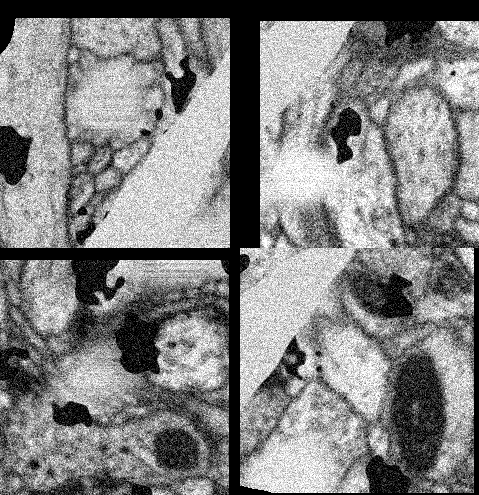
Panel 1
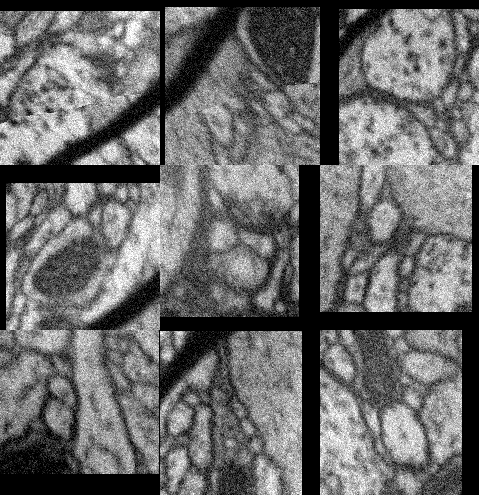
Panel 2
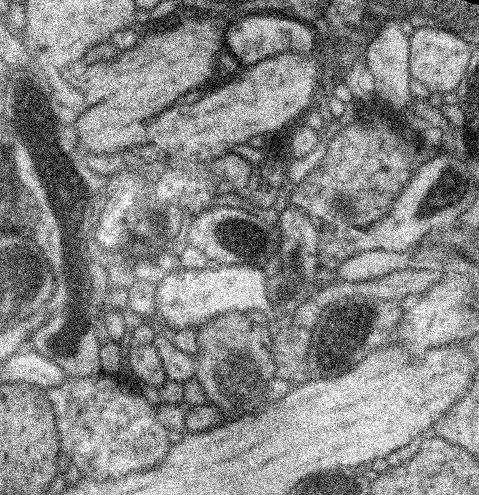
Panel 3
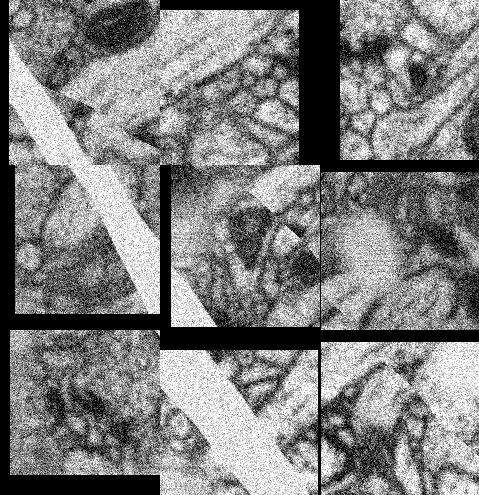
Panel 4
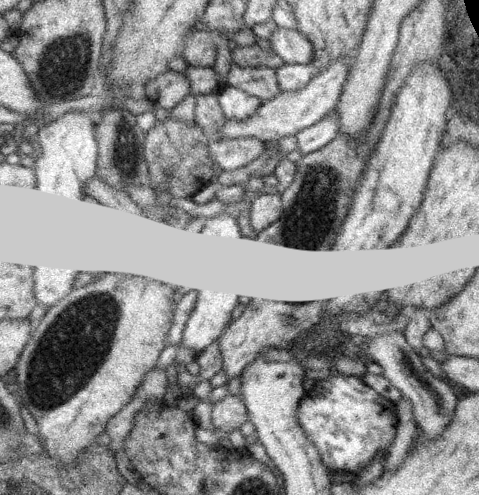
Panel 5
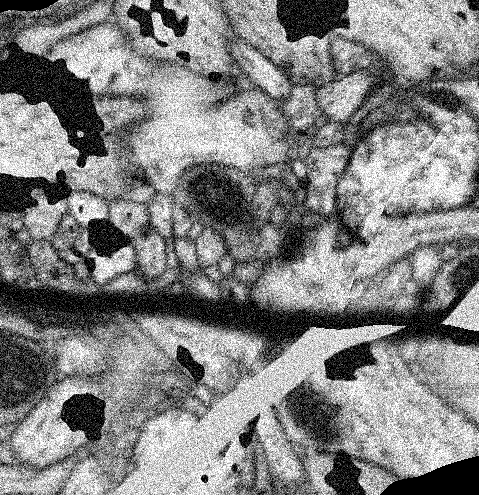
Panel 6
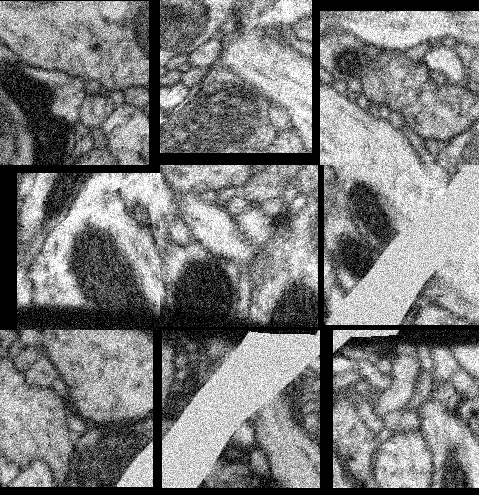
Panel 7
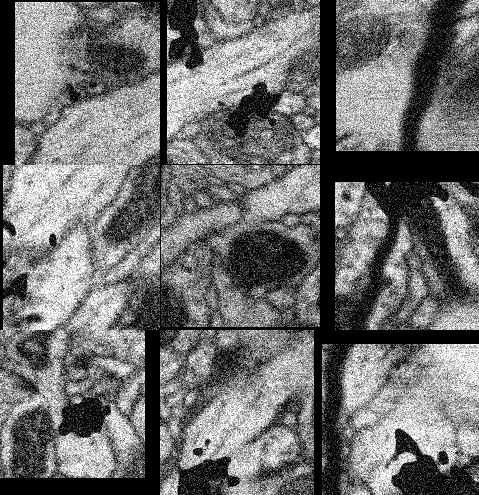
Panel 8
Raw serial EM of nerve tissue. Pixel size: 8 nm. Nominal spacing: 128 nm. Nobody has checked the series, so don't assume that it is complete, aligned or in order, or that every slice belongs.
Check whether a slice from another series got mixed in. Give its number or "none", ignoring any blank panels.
2

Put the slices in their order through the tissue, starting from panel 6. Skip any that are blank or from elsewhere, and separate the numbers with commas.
6, 5, 1, 4, 3, 8, 7

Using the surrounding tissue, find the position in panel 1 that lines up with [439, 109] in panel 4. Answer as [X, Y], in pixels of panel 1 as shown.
[191, 48]

